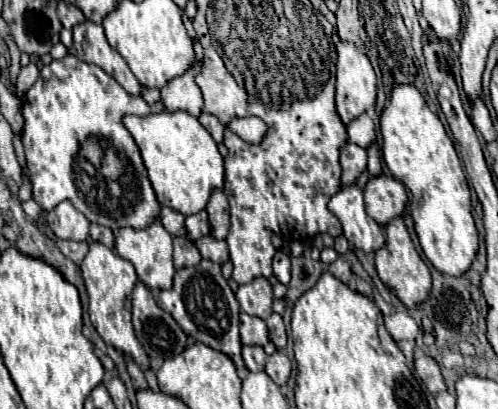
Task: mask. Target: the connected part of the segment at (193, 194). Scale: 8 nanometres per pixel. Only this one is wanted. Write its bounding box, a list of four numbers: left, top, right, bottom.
[124,111,224,215]

